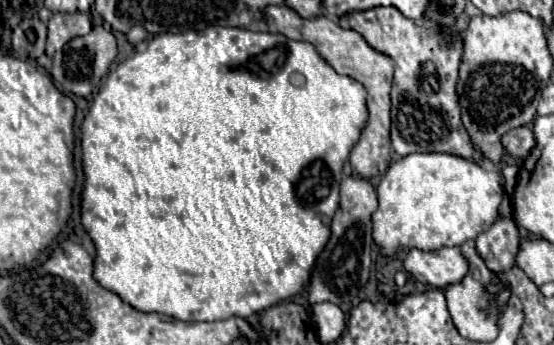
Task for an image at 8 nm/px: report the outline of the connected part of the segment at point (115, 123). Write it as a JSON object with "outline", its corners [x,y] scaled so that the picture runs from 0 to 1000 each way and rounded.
{"outline":[[[381,78],[370,84],[363,96],[356,90],[338,90],[338,96],[323,96],[323,101],[309,101],[309,96],[291,96],[278,101],[273,113],[255,122],[247,130],[236,130],[224,96],[206,93],[213,128],[213,186],[193,217],[190,241],[182,246],[179,270],[168,287],[168,304],[161,316],[161,328],[153,333],[150,357],[146,357],[146,461],[150,461],[150,501],[153,501],[153,530],[150,530],[150,554],[146,554],[146,652],[157,670],[157,681],[164,687],[168,710],[171,710],[171,757],[168,757],[168,803],[171,814],[215,855],[229,884],[236,884],[240,896],[255,901],[255,907],[294,907],[305,913],[312,925],[323,930],[395,930],[395,925],[413,925],[413,919],[435,919],[435,925],[449,925],[460,907],[486,896],[493,884],[500,884],[504,872],[525,867],[532,855],[551,855],[558,814],[561,814],[561,791],[569,780],[569,757],[579,739],[583,716],[590,710],[594,687],[597,687],[597,635],[605,623],[608,606],[608,583],[612,583],[612,525],[616,525],[616,490],[619,490],[619,467],[626,461],[634,420],[641,420],[641,409],[648,403],[648,386],[662,351],[662,310],[659,310],[659,252],[623,217],[608,217],[569,148],[569,136],[561,125],[547,125],[547,119],[525,119],[514,101],[493,101],[493,96],[457,96],[457,90],[442,90],[442,84],[428,84],[428,78]]]}

